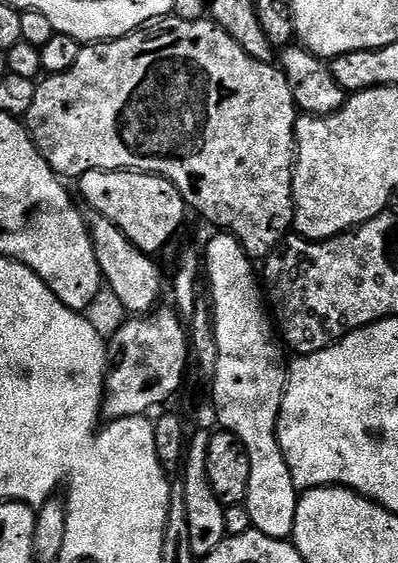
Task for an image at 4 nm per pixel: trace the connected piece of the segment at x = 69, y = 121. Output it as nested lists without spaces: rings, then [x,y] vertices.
[[[172,16],[167,20],[149,24],[137,33],[127,34],[124,38],[85,45],[78,52],[78,60],[74,60],[74,64],[65,74],[45,77],[37,85],[34,104],[30,104],[22,122],[27,129],[28,137],[32,139],[32,143],[36,145],[48,167],[61,179],[76,180],[80,175],[91,170],[135,170],[138,174],[156,174],[159,178],[170,180],[170,184],[178,188],[178,192],[184,198],[185,207],[192,209],[193,206],[206,221],[213,222],[216,228],[236,237],[249,258],[263,260],[283,243],[294,226],[292,170],[296,166],[297,117],[294,96],[290,92],[290,84],[286,84],[283,70],[267,62],[254,60],[221,26],[211,20],[184,22]]]

